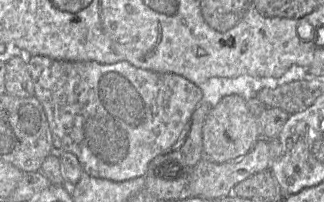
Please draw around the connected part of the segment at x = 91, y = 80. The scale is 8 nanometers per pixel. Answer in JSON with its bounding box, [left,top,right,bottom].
[28,55,203,182]

